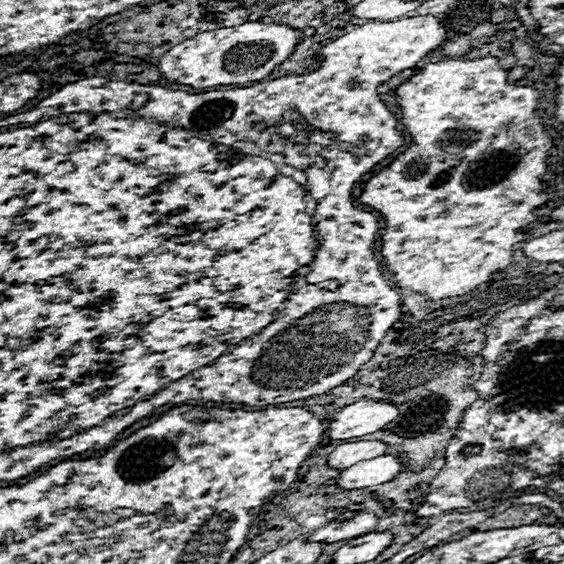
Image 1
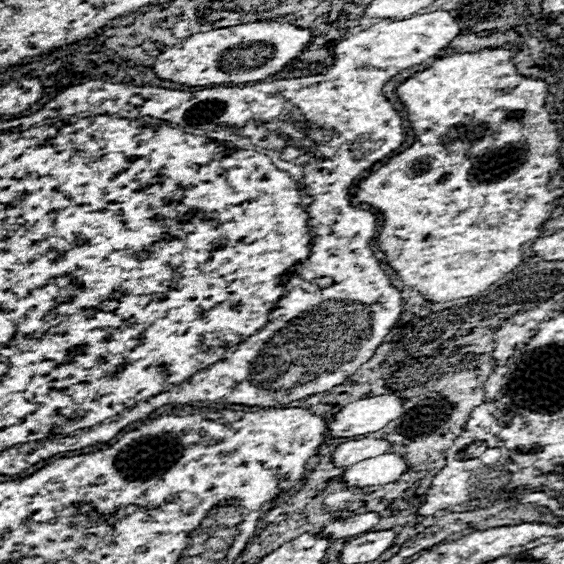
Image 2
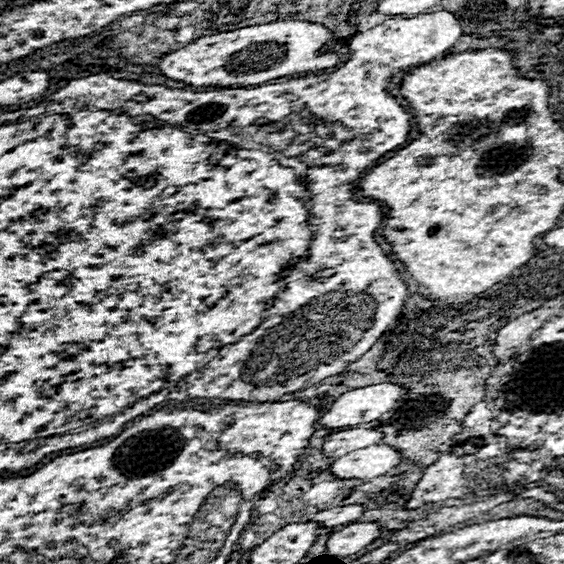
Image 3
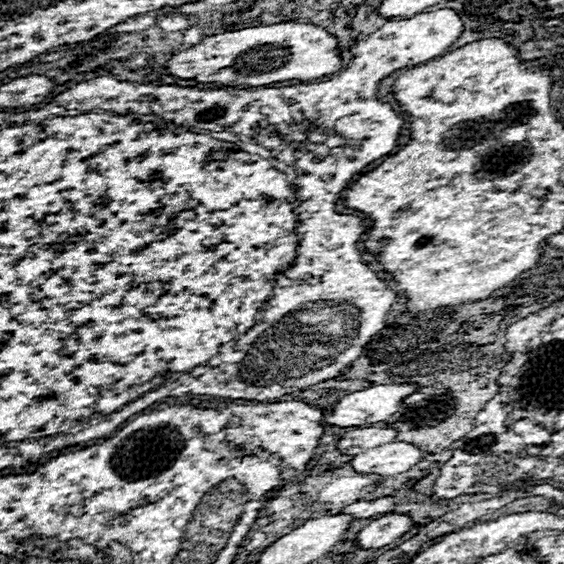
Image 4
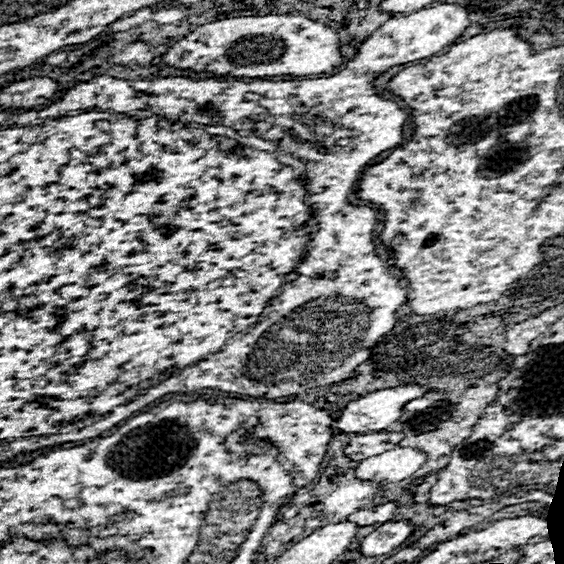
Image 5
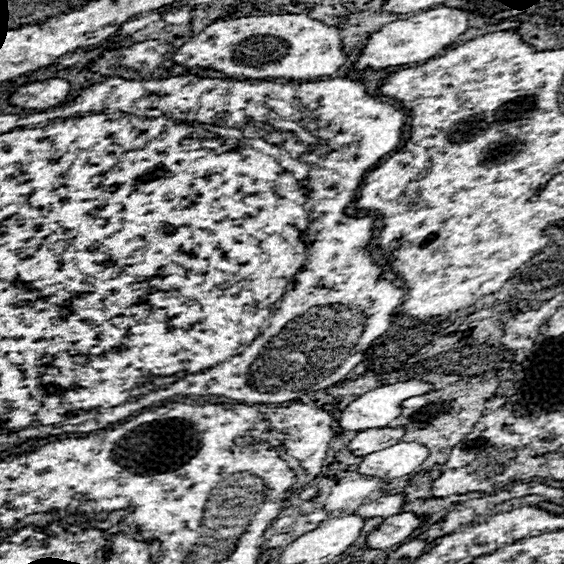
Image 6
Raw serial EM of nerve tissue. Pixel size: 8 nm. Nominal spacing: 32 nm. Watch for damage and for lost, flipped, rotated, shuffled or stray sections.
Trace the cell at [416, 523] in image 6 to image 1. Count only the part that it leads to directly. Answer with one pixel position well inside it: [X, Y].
[360, 551]

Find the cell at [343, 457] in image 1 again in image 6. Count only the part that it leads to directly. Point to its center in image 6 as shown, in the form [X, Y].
[371, 440]

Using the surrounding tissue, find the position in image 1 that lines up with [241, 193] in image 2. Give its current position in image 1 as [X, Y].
[248, 201]

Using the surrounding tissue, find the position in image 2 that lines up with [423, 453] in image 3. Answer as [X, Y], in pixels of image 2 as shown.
[434, 458]

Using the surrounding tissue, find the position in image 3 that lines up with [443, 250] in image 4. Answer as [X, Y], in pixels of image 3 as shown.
[450, 242]

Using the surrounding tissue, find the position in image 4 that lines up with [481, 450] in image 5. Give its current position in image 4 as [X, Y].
[488, 443]

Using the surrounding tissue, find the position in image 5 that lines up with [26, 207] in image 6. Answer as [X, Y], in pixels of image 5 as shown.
[21, 205]

